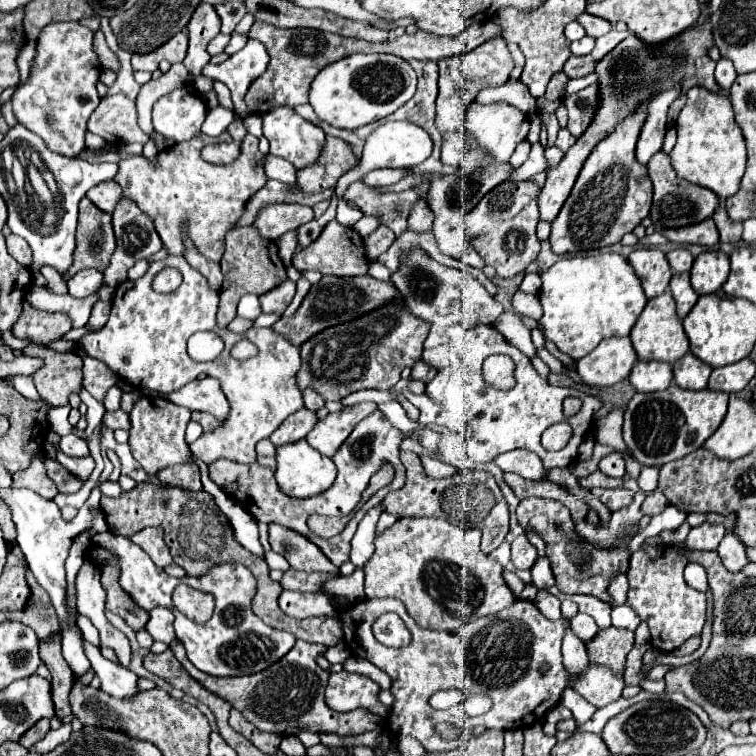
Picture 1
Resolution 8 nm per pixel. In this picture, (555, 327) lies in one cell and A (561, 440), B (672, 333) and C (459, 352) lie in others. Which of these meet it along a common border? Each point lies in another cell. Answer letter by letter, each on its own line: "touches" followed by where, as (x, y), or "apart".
A: apart
B: touches (638, 317)
C: apart

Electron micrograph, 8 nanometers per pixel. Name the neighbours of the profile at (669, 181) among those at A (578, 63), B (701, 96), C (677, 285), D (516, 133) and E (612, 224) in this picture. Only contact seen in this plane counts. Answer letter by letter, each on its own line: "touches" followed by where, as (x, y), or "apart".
A: apart
B: touches (689, 180)
C: apart
D: apart
E: touches (652, 189)

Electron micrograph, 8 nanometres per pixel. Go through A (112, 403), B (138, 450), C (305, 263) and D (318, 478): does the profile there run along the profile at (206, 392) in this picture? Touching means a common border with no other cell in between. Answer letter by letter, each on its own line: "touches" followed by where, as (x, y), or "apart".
A: apart
B: touches (178, 404)
C: apart
D: apart

